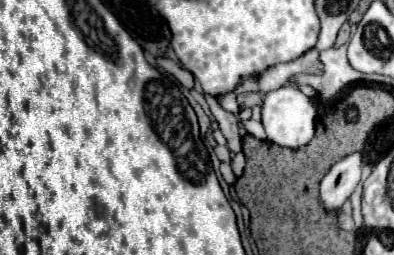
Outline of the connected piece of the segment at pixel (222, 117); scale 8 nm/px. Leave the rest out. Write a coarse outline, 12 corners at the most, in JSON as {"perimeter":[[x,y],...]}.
{"perimeter":[[204,93],[220,131],[238,131],[232,113],[218,105],[216,97]]}

